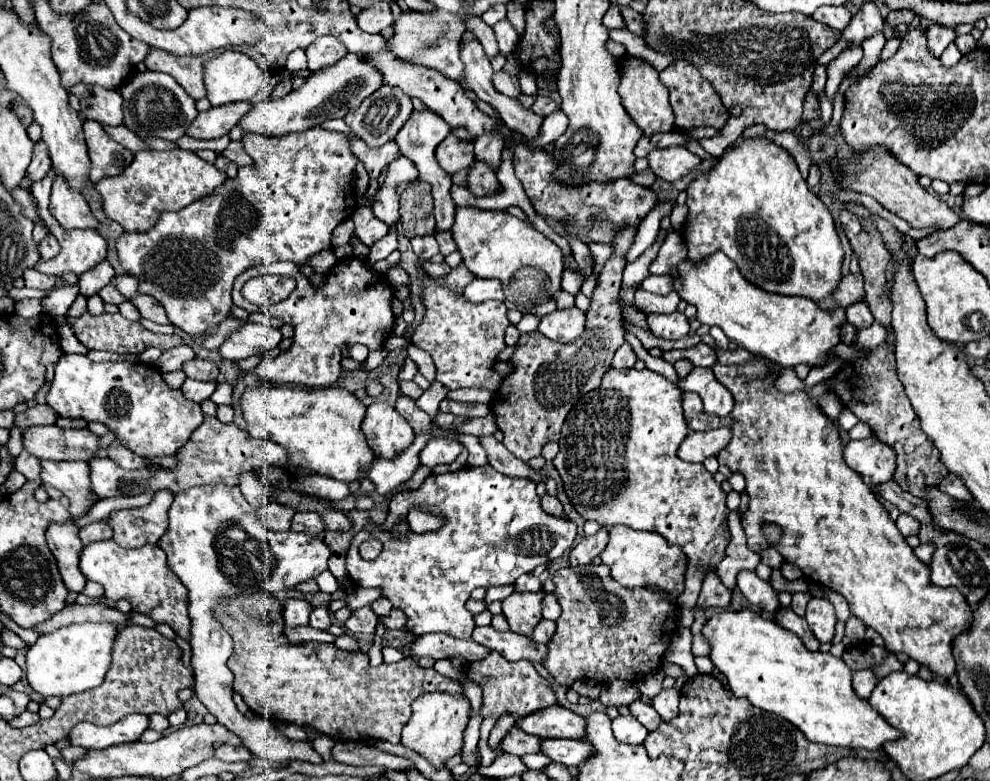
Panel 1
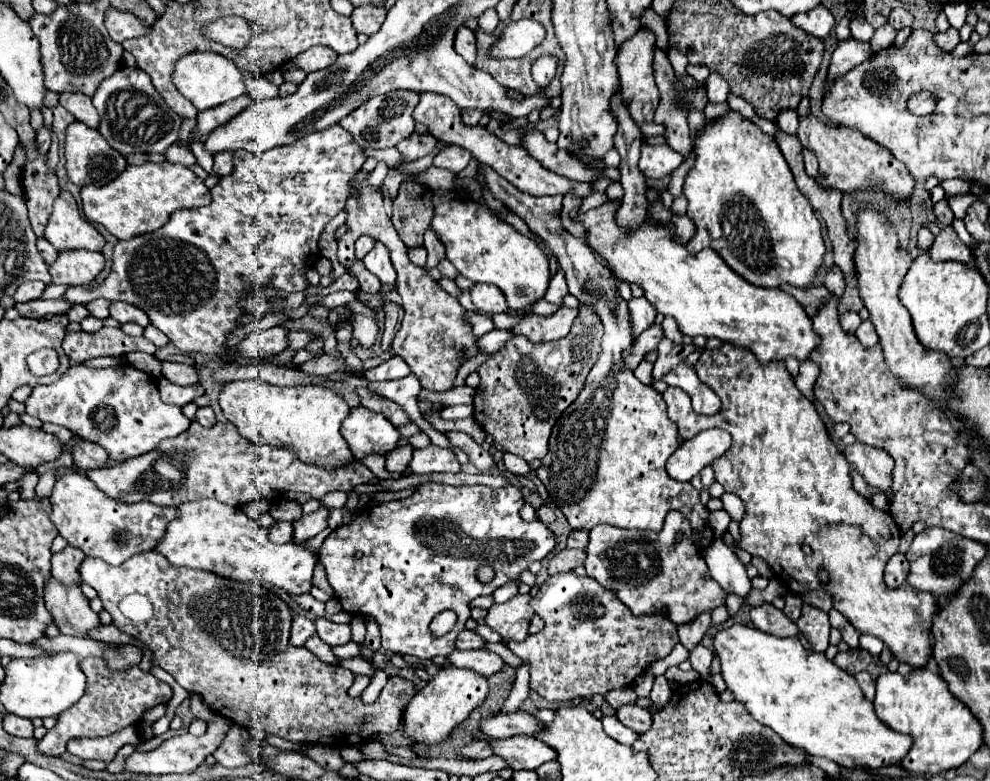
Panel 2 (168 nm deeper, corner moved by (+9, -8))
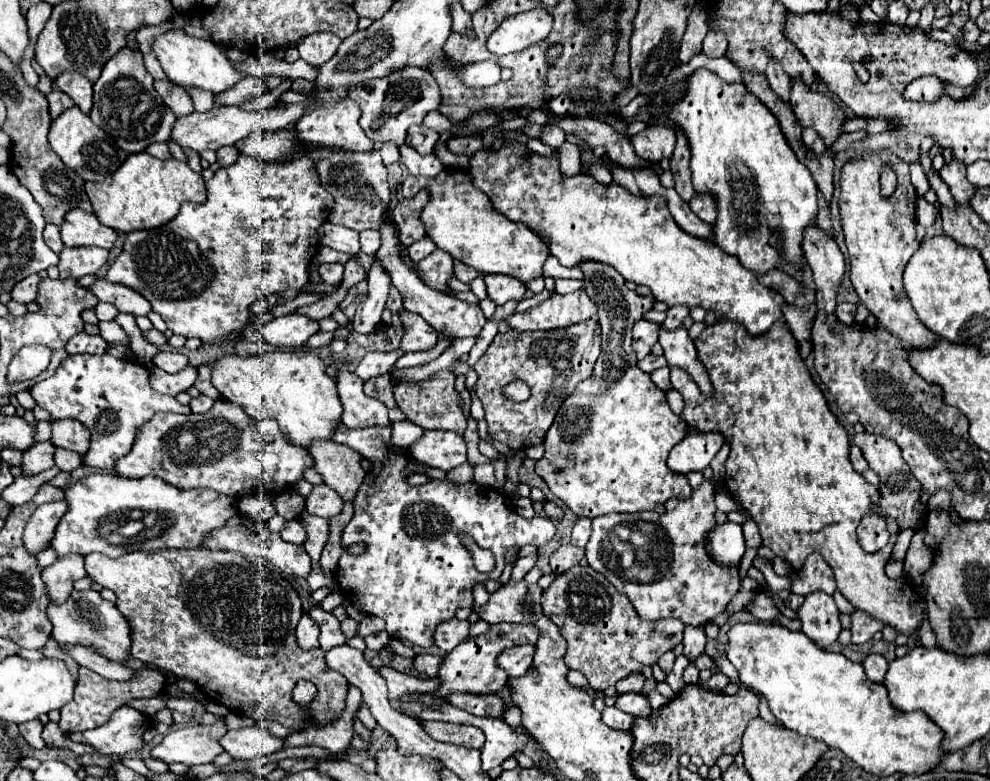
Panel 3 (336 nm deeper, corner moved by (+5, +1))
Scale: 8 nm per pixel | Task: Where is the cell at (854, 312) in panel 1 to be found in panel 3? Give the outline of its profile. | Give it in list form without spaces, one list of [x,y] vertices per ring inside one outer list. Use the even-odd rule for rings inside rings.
[[[838,304],[836,306],[836,318],[844,324],[854,324],[854,314],[856,314],[856,304]]]

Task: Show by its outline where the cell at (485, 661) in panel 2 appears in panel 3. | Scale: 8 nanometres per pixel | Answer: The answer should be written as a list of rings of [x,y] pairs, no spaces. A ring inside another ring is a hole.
[[[530,644],[514,646],[514,648],[504,650],[498,656],[498,664],[500,664],[500,668],[504,668],[508,672],[508,676],[518,678],[518,676],[526,674],[526,670],[530,668],[534,652],[536,652],[536,646],[530,646]]]

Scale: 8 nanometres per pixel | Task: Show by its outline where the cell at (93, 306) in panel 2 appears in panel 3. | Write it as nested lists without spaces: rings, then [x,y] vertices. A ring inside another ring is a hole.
[[[100,302],[98,306],[96,306],[96,316],[98,316],[98,320],[102,322],[102,320],[114,320],[114,316],[118,314],[118,310],[114,308],[114,306],[110,306],[110,304],[106,304],[106,302]]]

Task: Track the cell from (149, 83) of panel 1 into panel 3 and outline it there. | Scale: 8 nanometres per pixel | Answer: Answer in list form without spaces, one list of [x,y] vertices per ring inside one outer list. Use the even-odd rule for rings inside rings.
[[[122,48],[108,60],[100,78],[94,82],[94,106],[90,118],[118,144],[118,148],[132,154],[144,152],[154,142],[166,142],[176,116],[152,88],[152,76],[144,68],[142,52]]]

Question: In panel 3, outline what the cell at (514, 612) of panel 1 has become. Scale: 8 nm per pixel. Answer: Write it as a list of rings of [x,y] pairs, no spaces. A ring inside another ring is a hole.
[[[510,580],[508,584],[502,584],[496,592],[490,594],[490,600],[478,610],[478,616],[488,624],[500,622],[534,624],[534,620],[542,616],[540,596],[542,588],[538,584]]]

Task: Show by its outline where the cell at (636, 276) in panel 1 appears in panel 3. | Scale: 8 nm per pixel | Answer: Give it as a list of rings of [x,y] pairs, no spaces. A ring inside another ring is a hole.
[[[704,192],[704,194],[696,194],[690,202],[690,210],[700,218],[700,220],[706,220],[706,222],[714,222],[716,220],[716,198],[710,194],[710,192]]]

